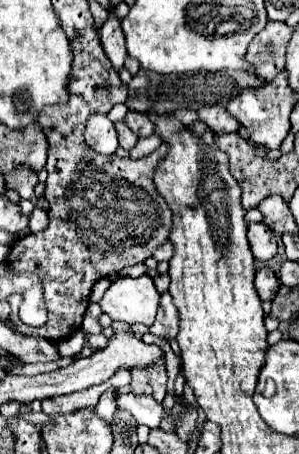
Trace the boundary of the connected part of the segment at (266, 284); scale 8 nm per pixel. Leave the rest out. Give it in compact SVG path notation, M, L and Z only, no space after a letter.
M271 267L257 269L257 273L255 273L255 289L257 289L257 293L259 293L259 297L263 301L271 301L279 285L281 283L279 283L279 279L277 279L277 275L275 275L275 271Z

